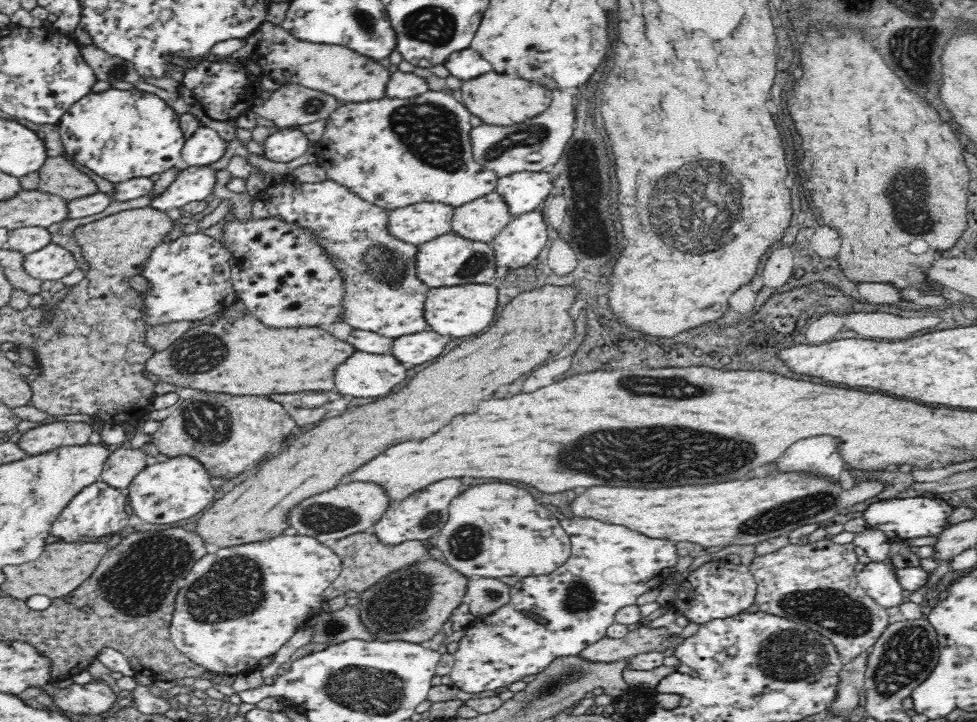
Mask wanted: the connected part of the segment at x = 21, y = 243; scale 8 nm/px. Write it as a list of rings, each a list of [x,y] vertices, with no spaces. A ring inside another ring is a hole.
[[[21,226],[8,231],[8,240],[4,248],[21,252],[26,257],[50,243],[50,229],[43,226]]]

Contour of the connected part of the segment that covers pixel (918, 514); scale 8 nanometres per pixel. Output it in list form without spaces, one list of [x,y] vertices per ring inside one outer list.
[[[918,496],[905,499],[890,498],[870,504],[864,510],[863,518],[867,522],[867,527],[874,528],[877,533],[884,533],[892,540],[924,536],[936,537],[942,530],[950,526],[947,522],[947,516],[952,509],[954,509],[954,505],[951,502],[938,499],[936,496]]]

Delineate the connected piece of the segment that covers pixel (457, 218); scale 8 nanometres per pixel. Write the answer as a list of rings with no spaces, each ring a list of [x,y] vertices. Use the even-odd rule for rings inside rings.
[[[494,191],[455,208],[451,230],[462,238],[489,244],[512,219],[508,205]]]

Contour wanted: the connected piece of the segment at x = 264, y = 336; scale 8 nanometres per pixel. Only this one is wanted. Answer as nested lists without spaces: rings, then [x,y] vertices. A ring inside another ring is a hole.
[[[240,301],[234,303],[231,308],[223,313],[221,317],[207,325],[192,327],[185,332],[174,344],[171,344],[162,352],[154,351],[152,356],[145,362],[145,370],[156,374],[160,380],[169,382],[179,389],[191,388],[204,393],[224,393],[224,394],[256,394],[256,396],[266,396],[266,394],[292,394],[292,392],[328,392],[334,388],[334,370],[338,364],[342,364],[347,358],[355,353],[355,348],[346,341],[330,335],[328,331],[322,328],[300,328],[300,329],[280,329],[268,328],[264,326],[255,316],[249,313],[249,310]]]

